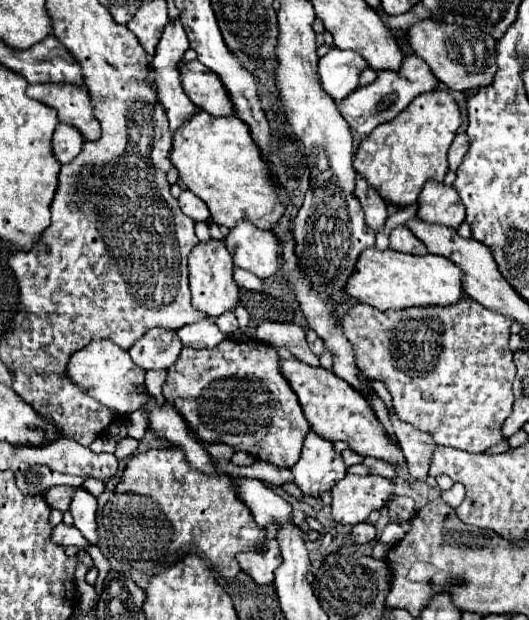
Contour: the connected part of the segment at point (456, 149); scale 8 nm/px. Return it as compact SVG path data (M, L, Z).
M460 128L460 132L456 134L456 138L454 138L454 142L452 142L450 150L448 150L448 164L450 164L452 172L458 170L464 154L466 154L466 150L468 150L468 138L466 138L464 130Z

